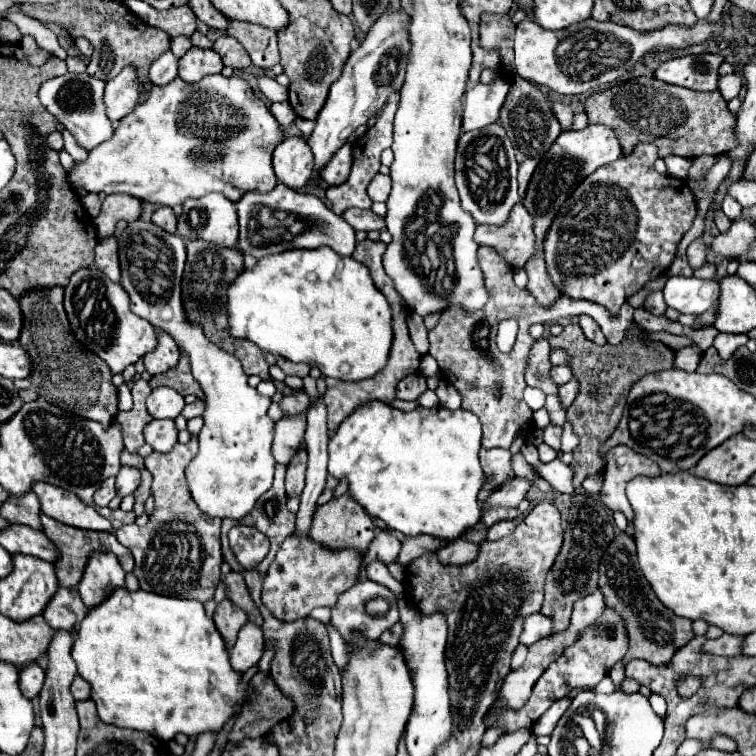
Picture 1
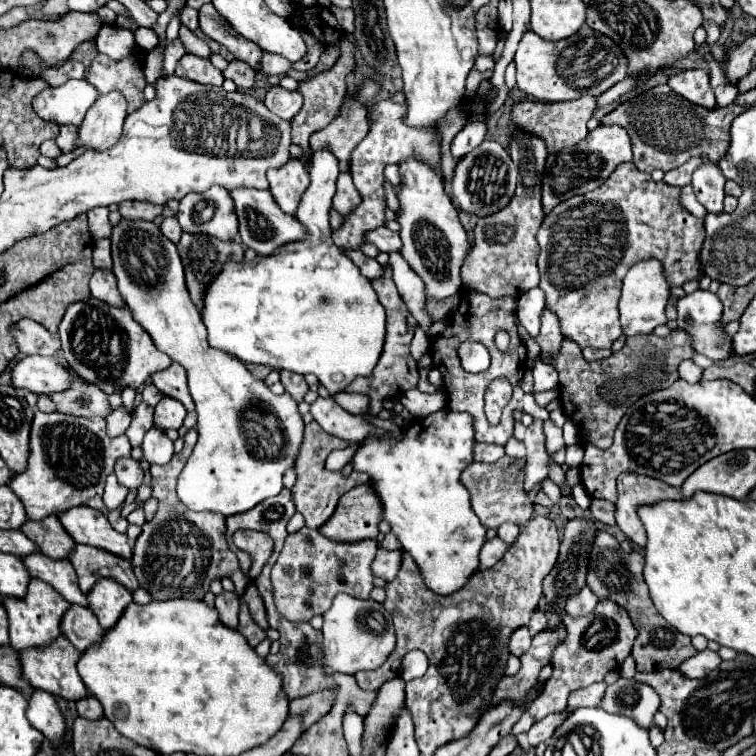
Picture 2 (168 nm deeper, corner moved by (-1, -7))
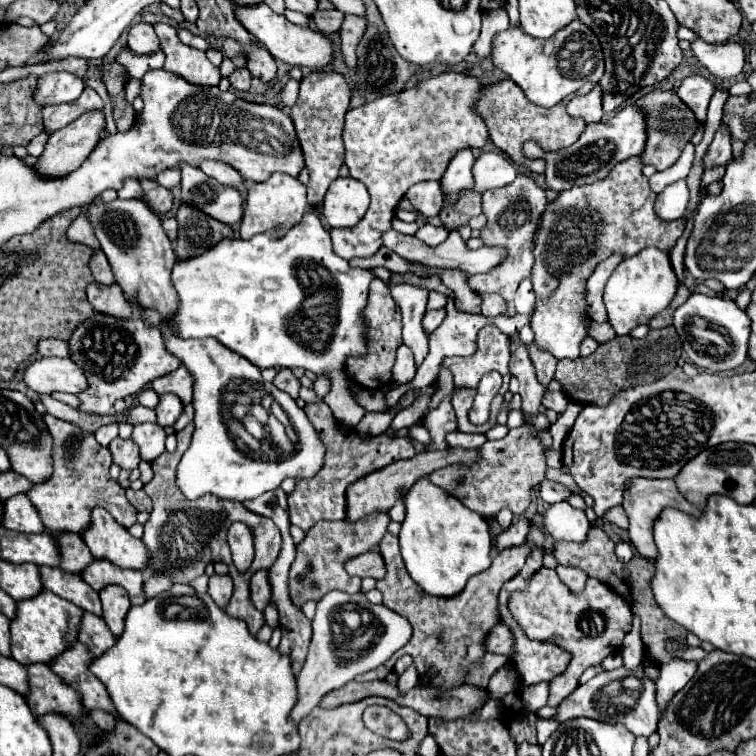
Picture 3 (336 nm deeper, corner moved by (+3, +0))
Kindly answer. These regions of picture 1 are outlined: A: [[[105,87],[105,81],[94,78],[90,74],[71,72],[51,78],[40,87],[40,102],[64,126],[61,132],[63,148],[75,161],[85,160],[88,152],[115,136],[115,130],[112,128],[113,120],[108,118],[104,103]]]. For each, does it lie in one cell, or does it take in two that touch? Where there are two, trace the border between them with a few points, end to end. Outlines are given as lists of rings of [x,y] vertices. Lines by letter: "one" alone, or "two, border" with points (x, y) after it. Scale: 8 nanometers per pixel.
A: two, border (64, 129), (67, 129), (76, 142), (87, 152)

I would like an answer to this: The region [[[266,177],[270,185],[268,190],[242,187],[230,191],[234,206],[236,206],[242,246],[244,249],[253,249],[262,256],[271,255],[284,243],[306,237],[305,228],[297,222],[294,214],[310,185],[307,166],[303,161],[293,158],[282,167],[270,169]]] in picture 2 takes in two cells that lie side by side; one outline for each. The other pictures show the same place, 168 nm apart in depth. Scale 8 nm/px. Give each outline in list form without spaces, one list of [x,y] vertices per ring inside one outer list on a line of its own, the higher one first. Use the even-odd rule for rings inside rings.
[[[292,158],[286,165],[270,169],[266,177],[270,185],[268,191],[273,195],[275,203],[286,215],[294,215],[310,185],[309,171],[305,163]]]
[[[242,187],[232,189],[230,194],[234,206],[236,206],[239,233],[244,249],[253,249],[258,255],[267,256],[279,249],[284,243],[306,237],[305,228],[297,222],[294,215],[286,215],[281,211],[270,191]]]

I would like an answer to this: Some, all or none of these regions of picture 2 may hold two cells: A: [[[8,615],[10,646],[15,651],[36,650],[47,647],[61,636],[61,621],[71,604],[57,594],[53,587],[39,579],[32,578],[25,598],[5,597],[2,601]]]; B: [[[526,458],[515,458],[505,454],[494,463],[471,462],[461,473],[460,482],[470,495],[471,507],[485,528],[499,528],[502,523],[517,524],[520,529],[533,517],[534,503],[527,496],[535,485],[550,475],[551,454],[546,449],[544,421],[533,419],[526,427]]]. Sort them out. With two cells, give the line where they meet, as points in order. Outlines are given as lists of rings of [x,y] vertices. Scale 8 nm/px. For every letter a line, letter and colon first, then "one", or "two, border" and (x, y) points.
A: one
B: two, border (526, 458), (523, 487), (528, 491)

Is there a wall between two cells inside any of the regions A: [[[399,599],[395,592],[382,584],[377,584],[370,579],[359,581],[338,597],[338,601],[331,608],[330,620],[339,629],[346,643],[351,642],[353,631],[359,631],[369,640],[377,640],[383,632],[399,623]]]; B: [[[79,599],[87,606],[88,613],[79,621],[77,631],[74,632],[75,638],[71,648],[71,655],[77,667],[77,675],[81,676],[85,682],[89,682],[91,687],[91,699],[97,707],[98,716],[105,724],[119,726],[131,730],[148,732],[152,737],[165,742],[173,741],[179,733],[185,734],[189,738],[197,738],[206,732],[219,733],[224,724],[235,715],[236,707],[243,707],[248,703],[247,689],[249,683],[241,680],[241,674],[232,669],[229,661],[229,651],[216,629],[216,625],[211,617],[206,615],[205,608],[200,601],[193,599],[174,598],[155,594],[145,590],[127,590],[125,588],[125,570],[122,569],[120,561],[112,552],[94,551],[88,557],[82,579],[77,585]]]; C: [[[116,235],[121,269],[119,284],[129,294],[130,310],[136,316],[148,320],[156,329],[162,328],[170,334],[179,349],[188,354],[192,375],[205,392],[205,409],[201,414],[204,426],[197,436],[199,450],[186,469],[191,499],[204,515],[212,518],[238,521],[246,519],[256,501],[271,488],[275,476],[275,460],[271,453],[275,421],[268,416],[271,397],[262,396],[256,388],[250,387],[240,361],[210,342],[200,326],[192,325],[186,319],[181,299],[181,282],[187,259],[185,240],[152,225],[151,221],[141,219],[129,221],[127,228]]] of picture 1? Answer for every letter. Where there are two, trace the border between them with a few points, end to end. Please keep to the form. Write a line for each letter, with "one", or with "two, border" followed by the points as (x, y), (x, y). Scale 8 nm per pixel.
A: one
B: two, border (124, 587), (114, 587), (102, 601), (88, 609)
C: one

